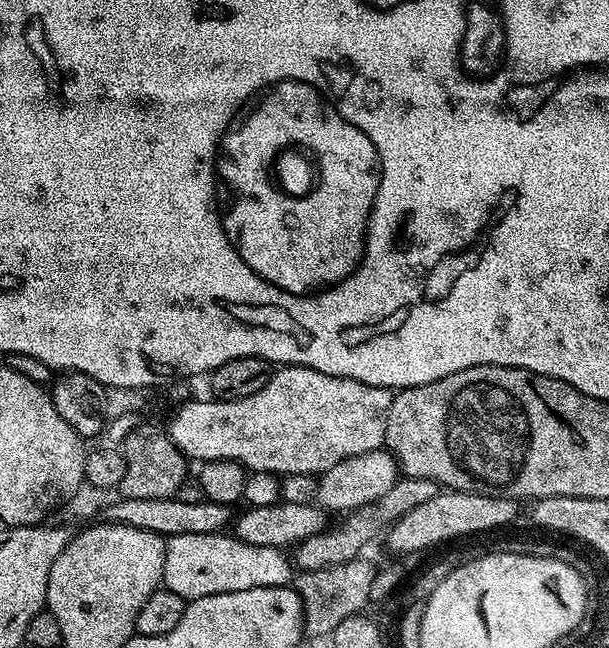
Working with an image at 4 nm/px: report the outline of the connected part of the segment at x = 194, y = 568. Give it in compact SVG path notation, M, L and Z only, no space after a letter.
M220 532L210 534L178 534L167 537L164 549L163 587L178 594L185 602L206 598L210 594L226 594L234 590L254 590L262 586L282 588L294 580L294 564L283 551L270 546L250 546L235 535L224 536Z

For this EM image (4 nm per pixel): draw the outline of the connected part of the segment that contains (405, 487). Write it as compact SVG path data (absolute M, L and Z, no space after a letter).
M401 475L394 482L394 486L390 486L390 490L386 490L386 494L382 494L382 498L378 498L372 504L356 508L343 518L337 519L340 521L333 528L332 525L325 526L318 534L295 545L295 567L302 572L317 572L323 568L333 568L357 559L363 553L360 551L379 534L380 528L381 532L387 529L397 520L401 520L410 510L414 510L414 506L422 506L425 502L430 502L430 498L434 498L440 491L442 491L440 485L433 480Z

